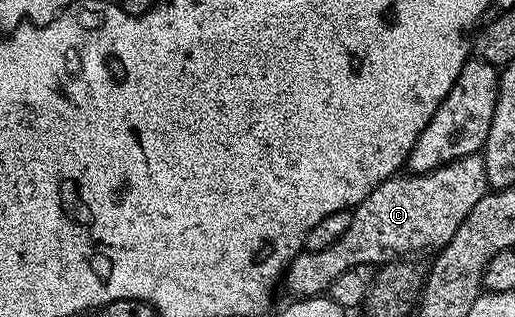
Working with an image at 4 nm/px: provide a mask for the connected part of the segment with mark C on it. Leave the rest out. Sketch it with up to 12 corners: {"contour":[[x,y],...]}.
{"contour":[[479,153],[382,181],[333,247],[285,270],[318,297],[349,267],[445,248],[489,191]]}

